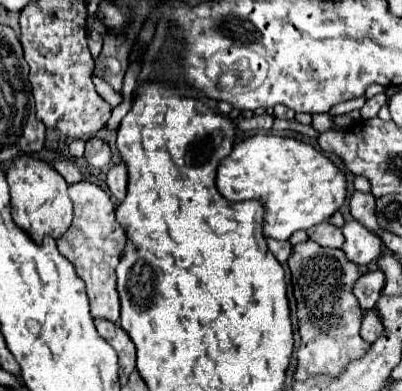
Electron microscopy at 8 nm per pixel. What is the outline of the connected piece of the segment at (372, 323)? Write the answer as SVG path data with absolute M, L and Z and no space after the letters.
M375 310L367 312L361 324L361 338L365 338L365 342L375 342L375 338L383 336L383 324L379 322L379 316Z

